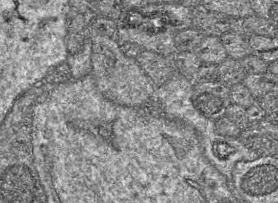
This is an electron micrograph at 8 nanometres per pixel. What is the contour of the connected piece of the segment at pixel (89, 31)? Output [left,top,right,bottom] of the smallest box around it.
[86,20,155,107]

